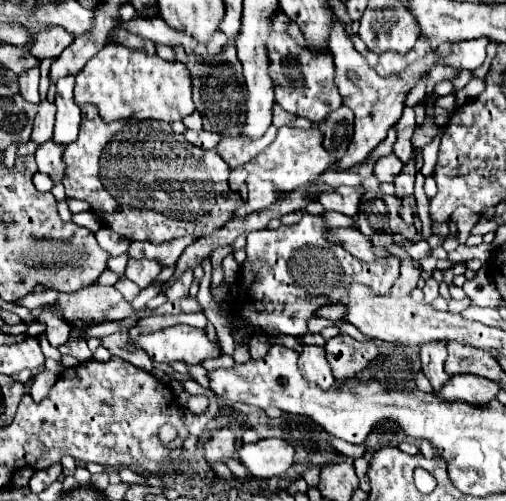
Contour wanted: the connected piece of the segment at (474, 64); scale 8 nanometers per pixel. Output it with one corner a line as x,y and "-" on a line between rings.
472,39
472,41
454,43
452,55
446,61
452,67
478,69
486,59
486,45
488,45
488,39

